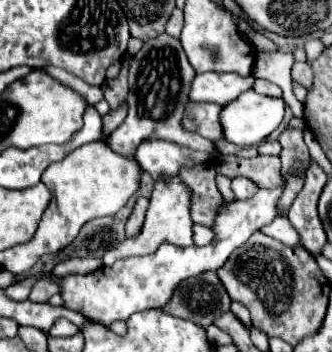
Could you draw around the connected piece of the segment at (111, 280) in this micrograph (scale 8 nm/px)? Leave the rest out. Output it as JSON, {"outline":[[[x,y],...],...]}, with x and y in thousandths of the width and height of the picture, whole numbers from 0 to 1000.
{"outline":[[[852,526],[828,537],[780,537],[750,571],[702,571],[678,577],[678,594],[654,611],[648,685],[623,702],[527,702],[485,696],[473,719],[437,730],[383,730],[346,741],[334,759],[304,759],[268,781],[202,781],[166,787],[190,815],[190,855],[202,878],[238,884],[256,901],[328,929],[340,912],[383,912],[401,889],[437,878],[485,878],[509,861],[527,821],[545,798],[605,781],[617,770],[654,770],[678,753],[684,730],[738,685],[780,656],[792,639],[810,639],[834,616],[834,577],[852,548]]]}

